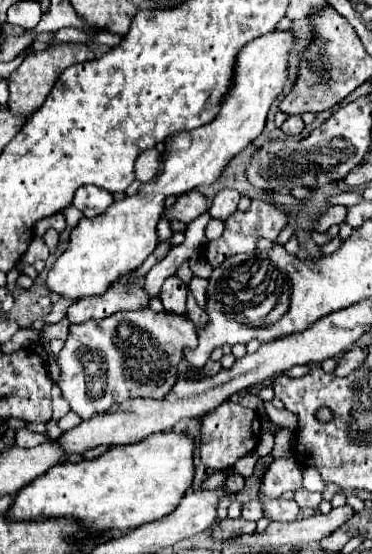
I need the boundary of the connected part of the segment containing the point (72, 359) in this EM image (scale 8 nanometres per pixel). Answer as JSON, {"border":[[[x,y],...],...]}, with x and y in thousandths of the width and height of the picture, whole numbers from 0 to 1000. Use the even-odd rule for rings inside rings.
{"border":[[[406,556],[309,563],[277,578],[191,585],[185,610],[153,643],[164,679],[148,693],[159,697],[169,718],[185,726],[191,740],[218,758],[282,747],[304,729],[325,729],[358,718],[438,722],[481,682],[476,661],[497,646],[497,628],[524,625],[530,592],[497,567],[481,570],[460,563],[411,563]],[[336,581],[341,588],[347,581],[374,581],[374,596],[384,596],[384,603],[347,588],[347,599],[358,599],[358,621],[325,628],[315,596]]]}

